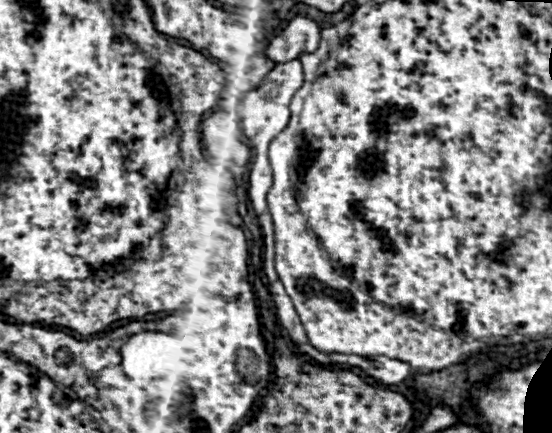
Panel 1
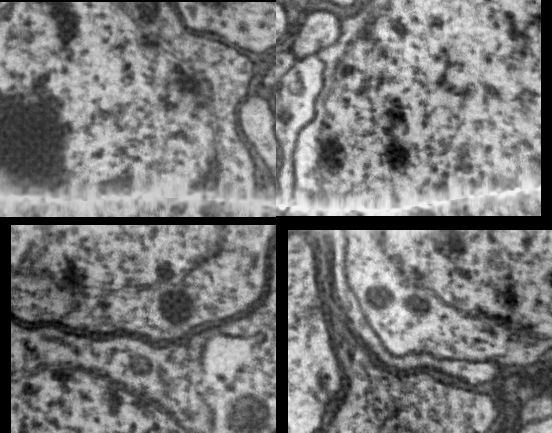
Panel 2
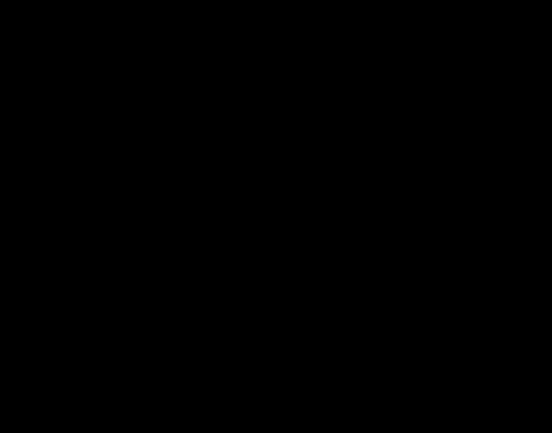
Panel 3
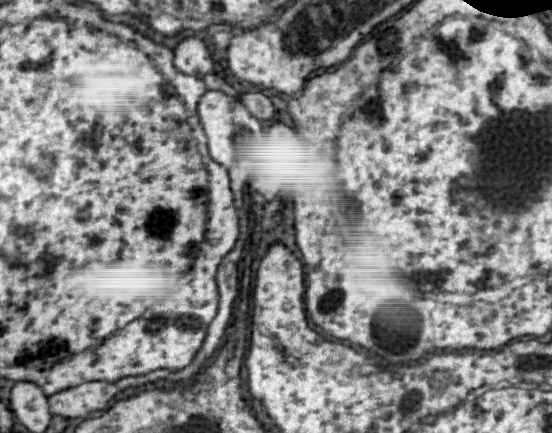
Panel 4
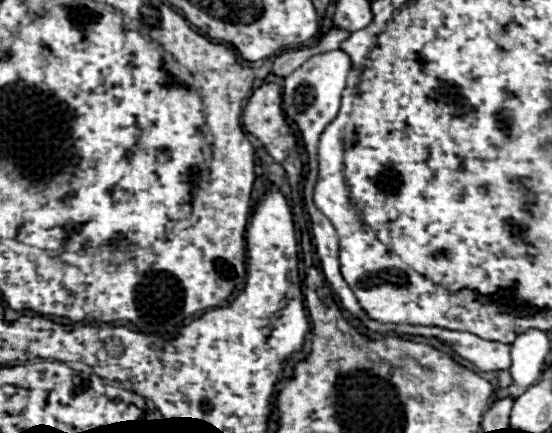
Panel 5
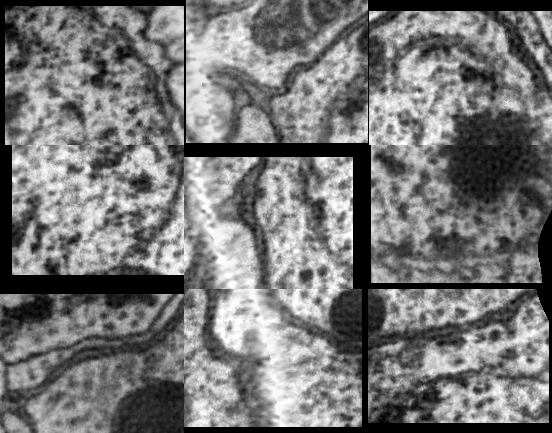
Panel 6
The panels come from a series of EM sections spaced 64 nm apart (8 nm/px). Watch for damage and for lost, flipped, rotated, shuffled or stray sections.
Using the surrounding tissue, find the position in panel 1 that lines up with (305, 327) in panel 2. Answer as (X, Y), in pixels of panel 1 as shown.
(232, 310)

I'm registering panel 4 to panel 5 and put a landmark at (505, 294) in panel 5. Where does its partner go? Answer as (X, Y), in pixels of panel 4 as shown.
(50, 342)

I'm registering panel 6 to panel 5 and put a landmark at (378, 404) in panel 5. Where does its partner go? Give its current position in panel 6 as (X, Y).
(142, 423)

